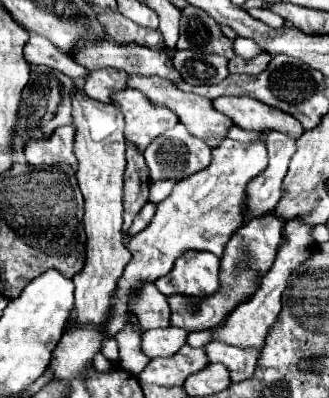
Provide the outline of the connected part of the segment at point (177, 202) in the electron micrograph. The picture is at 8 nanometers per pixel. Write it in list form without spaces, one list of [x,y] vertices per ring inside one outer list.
[[[262,130],[260,138],[248,144],[228,138],[222,140],[220,146],[214,148],[210,166],[198,174],[192,174],[190,178],[176,182],[172,194],[158,204],[158,210],[148,228],[130,238],[128,250],[132,252],[132,260],[126,264],[122,282],[118,282],[118,314],[114,314],[114,322],[110,322],[112,336],[126,326],[126,298],[130,288],[134,288],[138,282],[154,282],[156,278],[166,276],[172,270],[174,260],[188,250],[206,250],[218,258],[224,254],[224,246],[230,240],[230,234],[242,226],[246,186],[266,168],[266,136],[270,132],[272,130]]]

